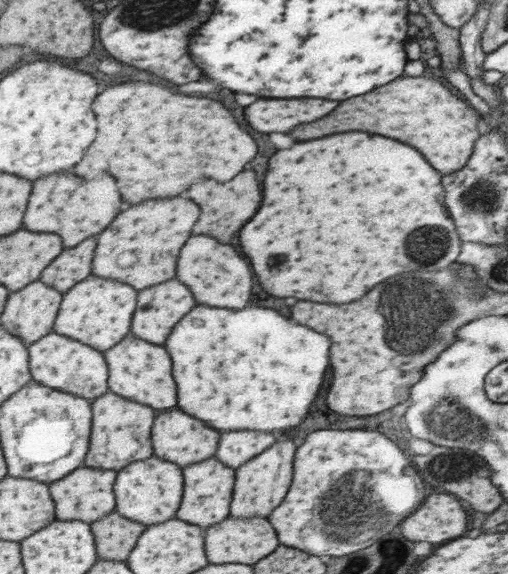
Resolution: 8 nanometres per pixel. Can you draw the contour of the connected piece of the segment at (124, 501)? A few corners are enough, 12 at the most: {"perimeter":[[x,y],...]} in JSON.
{"perimeter":[[156,454],[118,471],[117,512],[152,526],[175,517],[183,473]]}

